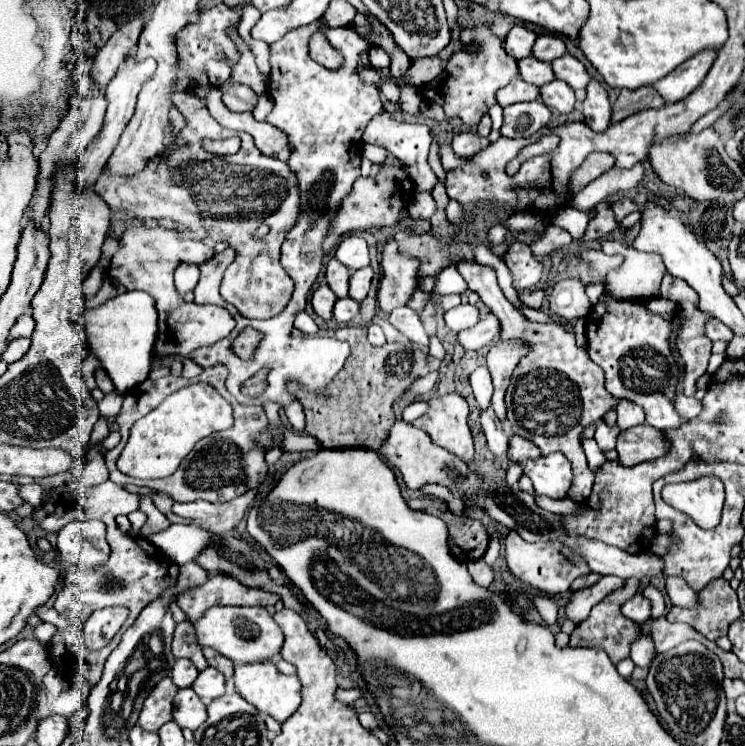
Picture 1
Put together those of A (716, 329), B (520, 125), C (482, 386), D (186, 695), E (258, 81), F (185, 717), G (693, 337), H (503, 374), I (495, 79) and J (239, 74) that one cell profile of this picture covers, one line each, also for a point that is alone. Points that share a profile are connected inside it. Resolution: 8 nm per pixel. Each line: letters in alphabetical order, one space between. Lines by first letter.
A
B
C
D F
E J
G
H
I

